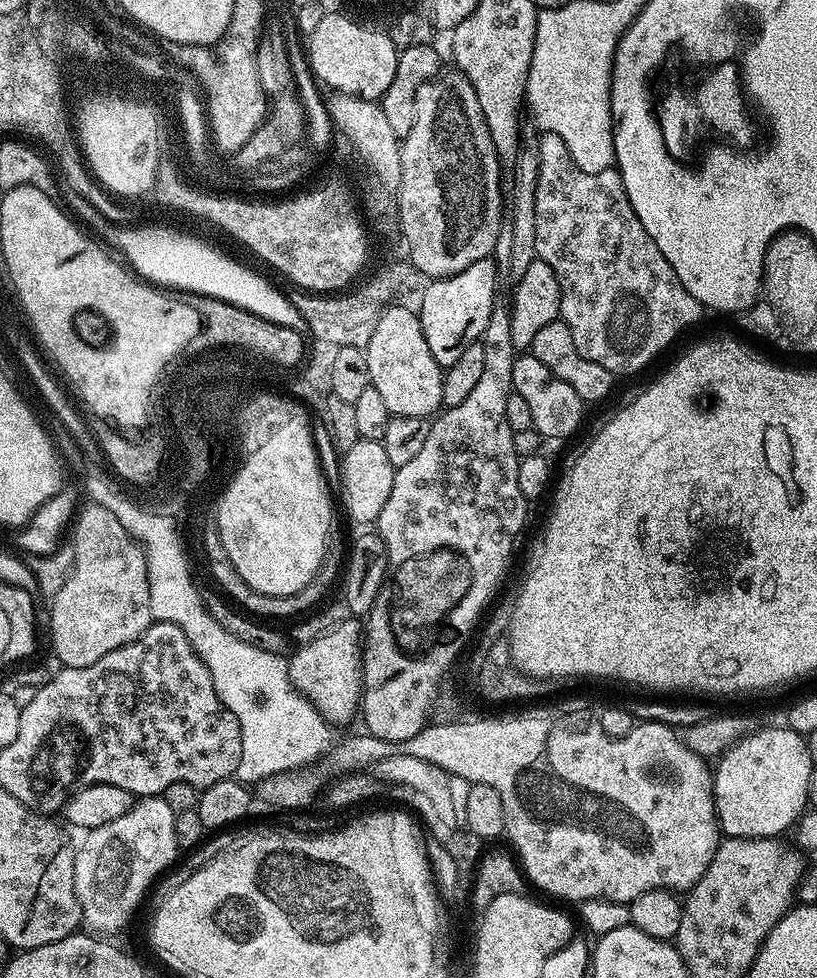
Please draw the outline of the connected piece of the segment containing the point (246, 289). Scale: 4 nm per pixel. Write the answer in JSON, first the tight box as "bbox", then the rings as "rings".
{"bbox":[128,226,308,334],"rings":[[[136,226],[136,236],[132,236],[132,258],[128,264],[153,285],[163,286],[168,290],[213,296],[234,306],[242,306],[278,326],[290,326],[290,330],[301,334],[308,332],[308,324],[303,320],[302,314],[292,305],[289,297],[284,292],[280,293],[266,277],[251,272],[246,265],[223,256],[218,249],[211,248],[192,236],[171,232],[168,228]]]}

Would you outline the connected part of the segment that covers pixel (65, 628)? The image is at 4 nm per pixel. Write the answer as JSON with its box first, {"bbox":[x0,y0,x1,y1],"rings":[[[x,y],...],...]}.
{"bbox":[51,504,153,668],"rings":[[[103,504],[81,507],[71,529],[74,570],[66,586],[51,597],[52,648],[61,665],[81,668],[106,658],[114,650],[133,644],[153,624],[150,610],[148,563],[139,540]]]}

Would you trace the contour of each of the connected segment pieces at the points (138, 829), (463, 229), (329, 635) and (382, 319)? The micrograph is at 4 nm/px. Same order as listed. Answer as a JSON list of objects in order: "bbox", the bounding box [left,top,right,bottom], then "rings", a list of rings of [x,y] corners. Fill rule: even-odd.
[{"bbox":[74,795,178,934],"rings":[[[163,795],[159,796],[146,796],[137,799],[130,810],[126,810],[126,814],[122,814],[122,818],[114,818],[114,822],[106,822],[102,826],[91,829],[87,833],[88,836],[81,844],[78,844],[76,848],[76,861],[74,862],[74,894],[78,898],[80,903],[80,919],[81,921],[88,922],[88,920],[96,920],[95,931],[100,934],[108,934],[104,932],[120,932],[128,924],[128,919],[136,912],[136,905],[140,904],[144,900],[144,895],[148,892],[148,887],[171,866],[176,860],[178,855],[178,849],[176,846],[176,839],[174,838],[174,822],[176,821],[176,812],[174,808],[164,801]]]},{"bbox":[400,70,506,278],"rings":[[[448,70],[448,80],[439,75],[440,84],[432,80],[432,88],[420,88],[420,104],[414,102],[414,126],[402,137],[402,182],[400,183],[400,226],[408,243],[407,259],[424,278],[453,276],[466,266],[489,259],[495,253],[498,230],[506,208],[500,205],[500,160],[482,160],[486,154],[486,118],[482,106],[476,108],[468,92],[470,84],[460,80],[459,70]]]},{"bbox":[287,618,364,726],"rings":[[[351,618],[334,625],[328,632],[308,644],[299,645],[287,657],[290,682],[296,691],[310,701],[321,716],[333,726],[344,724],[362,708],[364,691],[364,654],[362,624]]]},{"bbox":[364,306,444,417],"rings":[[[389,306],[377,317],[364,357],[368,367],[368,383],[383,399],[389,417],[431,417],[442,405],[444,372],[430,354],[422,334],[420,317],[408,308]]]}]

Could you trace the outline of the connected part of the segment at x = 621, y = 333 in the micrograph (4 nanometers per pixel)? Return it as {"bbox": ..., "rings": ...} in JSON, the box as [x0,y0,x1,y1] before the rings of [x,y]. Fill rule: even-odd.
{"bbox":[534,133,702,374],"rings":[[[543,133],[535,145],[540,157],[534,210],[537,216],[536,255],[554,270],[560,287],[559,319],[570,330],[574,346],[582,358],[606,366],[614,374],[640,372],[679,332],[700,320],[702,306],[688,293],[674,274],[674,266],[666,262],[658,242],[646,234],[646,226],[638,222],[630,198],[622,186],[615,167],[602,174],[586,174],[570,158],[566,142],[558,134]]]}

